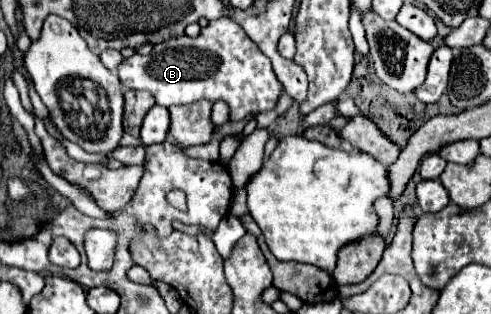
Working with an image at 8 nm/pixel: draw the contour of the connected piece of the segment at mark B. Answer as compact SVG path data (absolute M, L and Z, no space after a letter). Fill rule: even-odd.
M229 16L211 20L205 28L201 28L201 34L197 38L179 36L179 38L171 38L171 40L155 44L153 52L147 56L133 54L125 58L117 70L119 70L119 80L125 88L147 90L157 98L157 104L165 108L173 104L193 104L199 100L209 100L209 102L223 100L229 106L229 122L239 122L239 120L245 120L247 116L273 110L277 106L279 96L283 94L283 86L277 80L269 58L261 54L261 50L251 42L251 38L247 38L243 28L239 28L239 24Z

